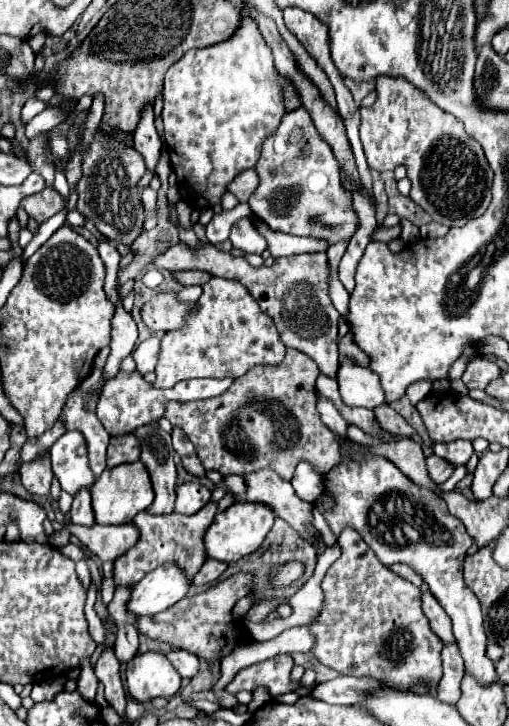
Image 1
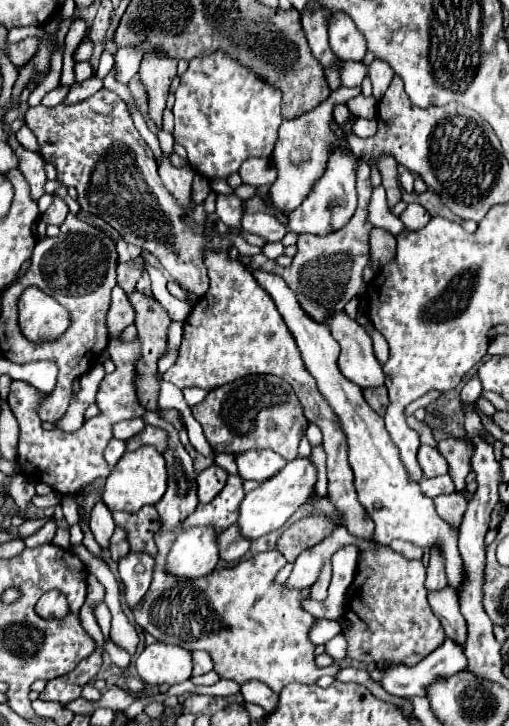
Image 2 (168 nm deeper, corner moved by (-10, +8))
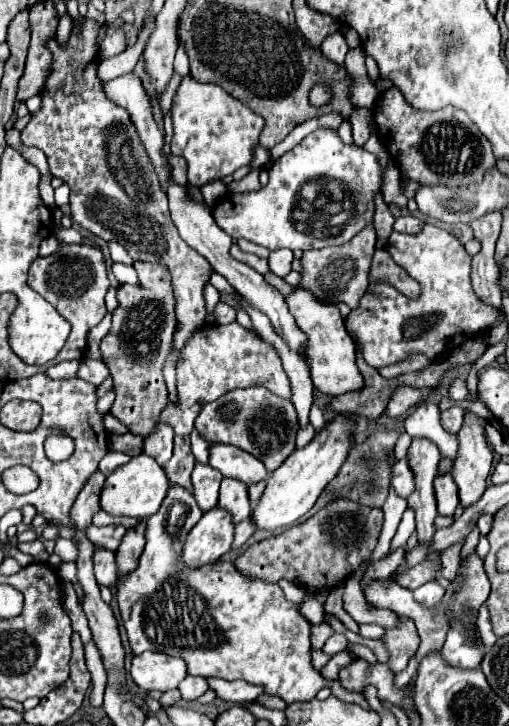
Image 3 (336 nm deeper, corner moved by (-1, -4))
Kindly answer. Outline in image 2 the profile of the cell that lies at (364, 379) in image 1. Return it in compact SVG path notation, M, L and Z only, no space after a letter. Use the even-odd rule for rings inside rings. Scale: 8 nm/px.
M339 312L331 318L329 330L341 346L339 354L341 374L353 384L357 384L361 390L383 386L385 384L383 370L373 354L371 338L363 330L363 326L351 320L345 312Z

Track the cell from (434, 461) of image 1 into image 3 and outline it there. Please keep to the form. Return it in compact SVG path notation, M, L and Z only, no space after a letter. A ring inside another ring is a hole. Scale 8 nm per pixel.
M406 458L392 466L392 482L390 484L400 498L406 498L414 490L414 476L410 476L410 466L406 464Z

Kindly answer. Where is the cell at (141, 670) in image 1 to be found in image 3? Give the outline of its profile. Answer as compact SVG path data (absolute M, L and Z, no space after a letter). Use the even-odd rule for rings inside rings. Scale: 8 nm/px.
M142 652L134 656L130 668L132 680L144 690L172 690L186 678L186 662L162 652Z

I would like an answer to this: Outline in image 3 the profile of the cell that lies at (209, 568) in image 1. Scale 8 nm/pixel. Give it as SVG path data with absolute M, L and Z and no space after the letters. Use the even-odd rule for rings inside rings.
M248 516L248 518L244 518L238 526L236 526L236 538L234 538L234 548L238 548L238 546L242 546L252 534L254 534L254 530L256 530L256 526L254 526L254 522L252 522L252 518Z

